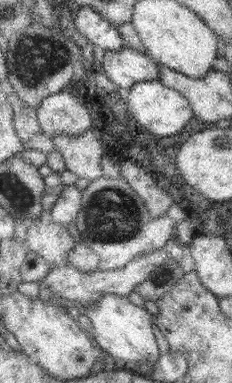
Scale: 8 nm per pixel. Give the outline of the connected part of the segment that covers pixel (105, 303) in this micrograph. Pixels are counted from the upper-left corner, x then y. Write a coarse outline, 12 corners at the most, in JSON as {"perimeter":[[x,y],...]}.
{"perimeter":[[105,294],[78,311],[100,353],[155,366],[155,316]]}

